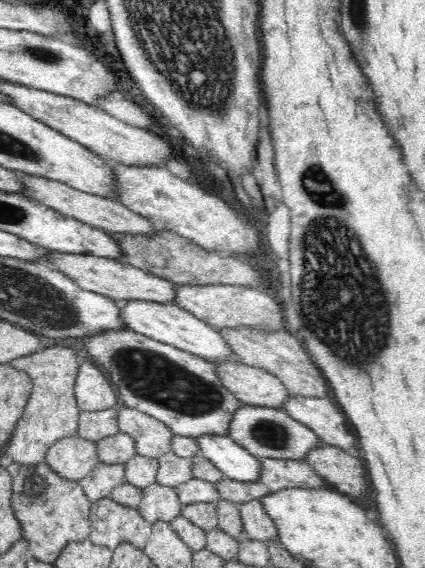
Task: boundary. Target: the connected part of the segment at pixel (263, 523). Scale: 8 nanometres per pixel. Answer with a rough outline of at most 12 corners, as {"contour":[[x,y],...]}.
{"contour":[[260,499],[238,503],[250,539],[278,538]]}

